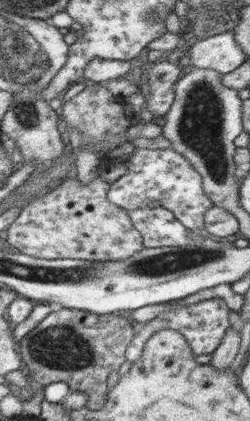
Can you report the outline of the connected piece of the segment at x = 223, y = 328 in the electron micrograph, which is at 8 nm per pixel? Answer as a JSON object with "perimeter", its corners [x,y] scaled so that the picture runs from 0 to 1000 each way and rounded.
{"perimeter":[[[856,705],[776,722],[752,722],[736,732],[696,732],[696,736],[648,741],[632,753],[596,762],[592,772],[624,772],[616,786],[672,779],[720,789],[752,808],[772,846],[784,848],[832,838],[852,841],[888,805],[928,796],[912,753],[920,753],[920,732],[912,732],[896,710]]]}

